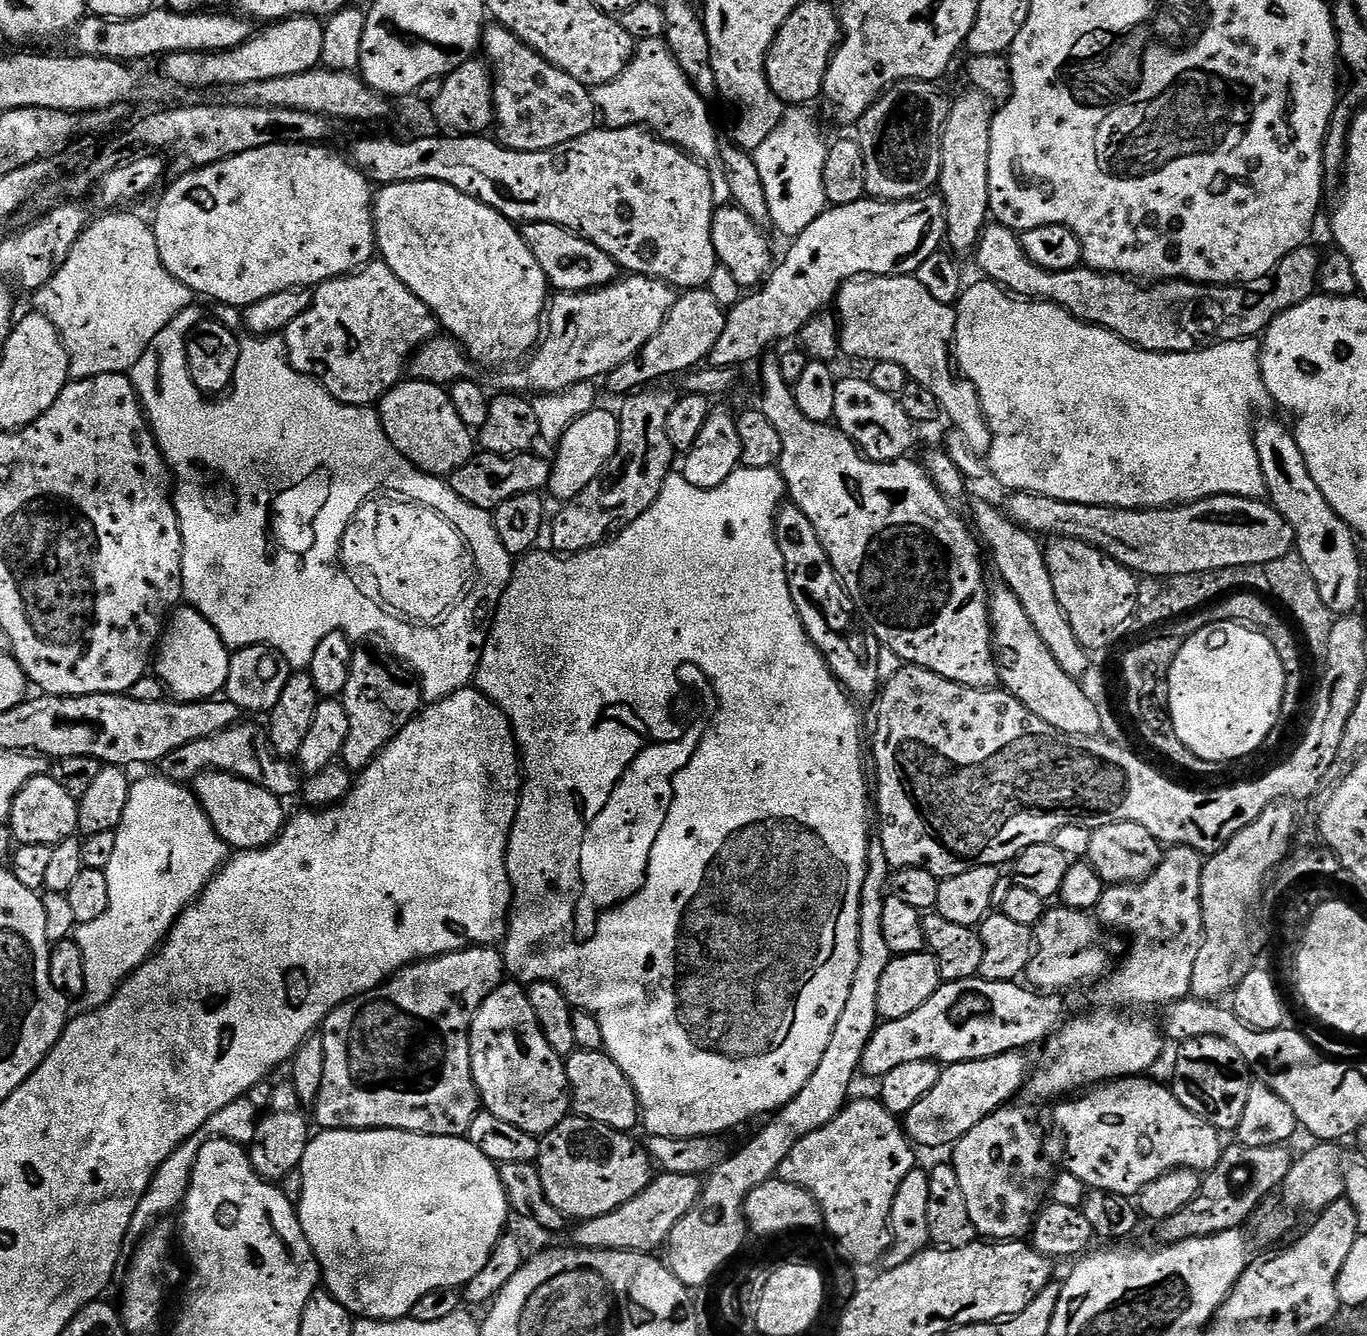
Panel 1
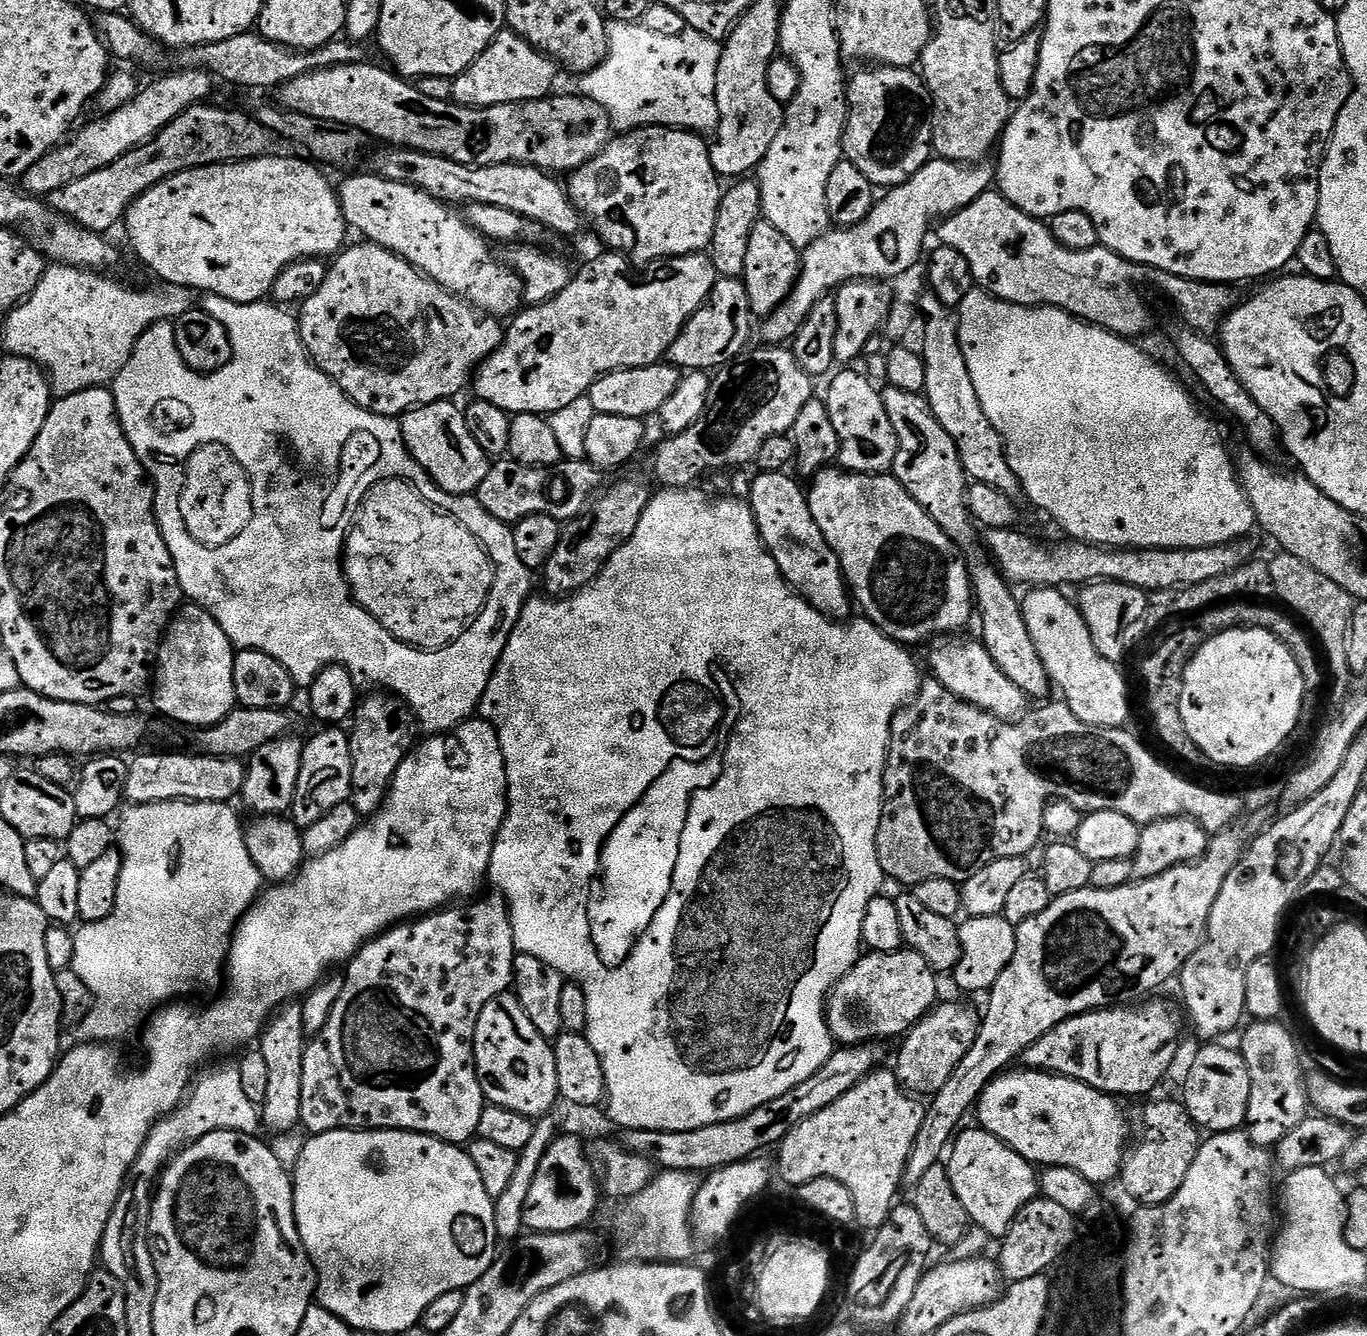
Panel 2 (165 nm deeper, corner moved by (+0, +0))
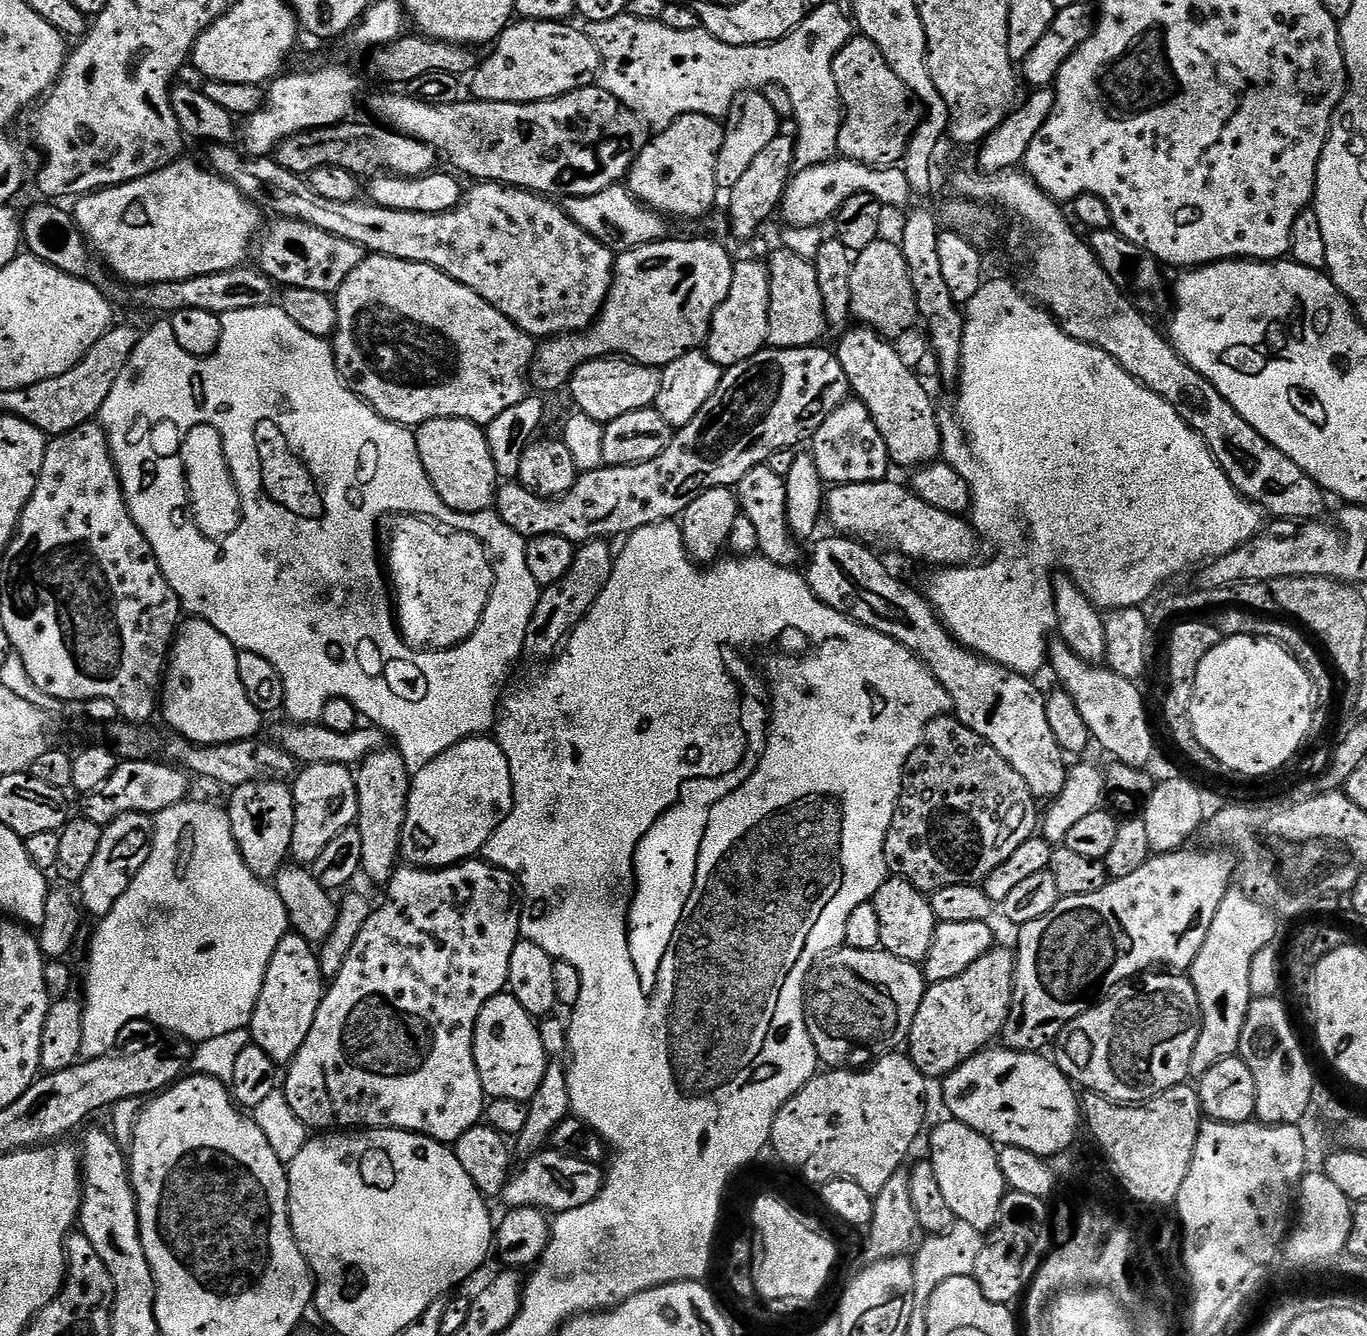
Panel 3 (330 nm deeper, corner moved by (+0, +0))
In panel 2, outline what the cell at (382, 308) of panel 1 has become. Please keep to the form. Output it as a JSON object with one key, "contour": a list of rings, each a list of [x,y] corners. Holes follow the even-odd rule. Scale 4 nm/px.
{"contour":[[[359,243],[354,245],[353,248],[351,246],[345,247],[331,261],[326,274],[326,282],[322,282],[322,287],[318,290],[318,294],[314,294],[311,298],[305,300],[303,304],[299,305],[298,323],[300,326],[300,337],[312,363],[324,371],[359,408],[364,408],[367,412],[373,412],[379,416],[399,418],[405,412],[409,412],[411,408],[418,408],[422,404],[433,404],[439,400],[456,398],[456,395],[467,384],[469,387],[476,369],[480,367],[483,360],[490,354],[494,354],[494,350],[498,350],[498,346],[504,340],[505,325],[499,319],[481,315],[467,300],[460,299],[453,292],[447,292],[442,285],[436,284],[428,277],[423,276],[417,268],[410,266],[401,256],[396,256],[390,250],[386,250],[377,244]]]}

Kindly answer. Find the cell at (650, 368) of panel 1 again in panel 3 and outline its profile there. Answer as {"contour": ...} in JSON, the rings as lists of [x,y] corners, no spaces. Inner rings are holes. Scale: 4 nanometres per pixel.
{"contour":[[[761,260],[735,261],[730,282],[730,294],[718,306],[708,331],[706,351],[720,368],[729,369],[754,358],[768,344],[770,326],[770,274],[767,263]]]}

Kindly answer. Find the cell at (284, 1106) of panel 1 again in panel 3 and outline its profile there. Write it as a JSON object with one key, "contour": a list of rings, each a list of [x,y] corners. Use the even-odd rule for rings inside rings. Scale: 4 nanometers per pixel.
{"contour":[[[294,930],[289,931],[282,942],[278,942],[274,958],[270,958],[266,982],[262,994],[258,994],[258,1006],[254,1006],[250,1025],[252,1043],[266,1050],[278,1066],[291,1065],[298,1050],[302,1050],[302,1042],[306,1042],[306,1034],[310,1034],[310,1026],[314,1026],[325,991],[326,977],[320,969],[317,949],[306,937],[299,936]]]}

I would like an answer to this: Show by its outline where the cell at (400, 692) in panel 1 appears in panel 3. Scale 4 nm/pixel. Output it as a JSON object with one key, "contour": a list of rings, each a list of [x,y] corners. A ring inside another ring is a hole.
{"contour":[[[386,746],[367,756],[355,773],[358,790],[358,814],[355,827],[362,834],[362,872],[380,886],[387,885],[398,867],[402,826],[406,822],[410,773],[399,750]]]}

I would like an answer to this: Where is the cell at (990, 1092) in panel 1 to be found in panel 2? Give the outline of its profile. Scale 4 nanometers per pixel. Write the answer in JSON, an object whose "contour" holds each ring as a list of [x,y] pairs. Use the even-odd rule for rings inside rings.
{"contour":[[[1156,998],[1137,1003],[1137,1008],[1109,1006],[1071,1016],[1025,1050],[1023,1067],[1068,1076],[1117,1098],[1144,1096],[1154,1091],[1171,1070],[1180,1048],[1181,1009],[1168,1000],[1152,999]]]}

